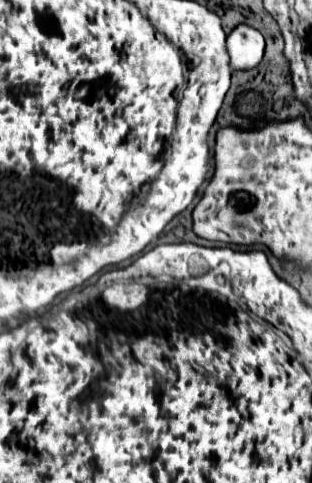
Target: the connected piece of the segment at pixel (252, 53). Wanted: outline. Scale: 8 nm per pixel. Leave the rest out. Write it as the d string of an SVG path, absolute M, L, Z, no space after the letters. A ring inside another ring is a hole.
M247 24L235 26L233 32L227 36L227 50L231 56L233 70L255 68L263 58L263 48L263 36Z

